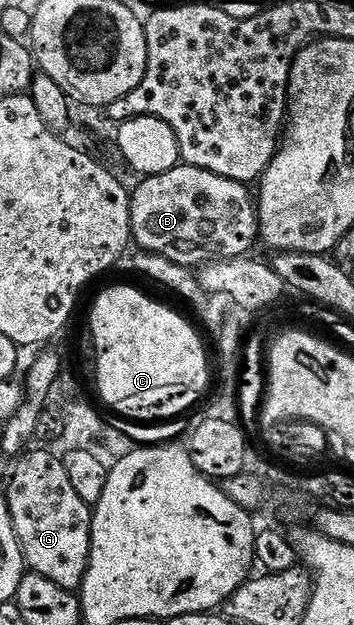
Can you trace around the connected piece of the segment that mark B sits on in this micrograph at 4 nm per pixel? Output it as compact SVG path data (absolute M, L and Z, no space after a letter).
M181 163L168 172L149 175L141 179L137 188L131 189L132 197L132 240L140 243L142 247L149 248L152 254L170 254L179 248L202 248L206 240L216 244L224 244L225 253L233 257L243 257L247 248L253 243L248 232L256 236L248 224L252 224L252 215L257 213L254 207L253 193L244 196L249 188L247 183L224 178L205 168L195 168L192 164Z

